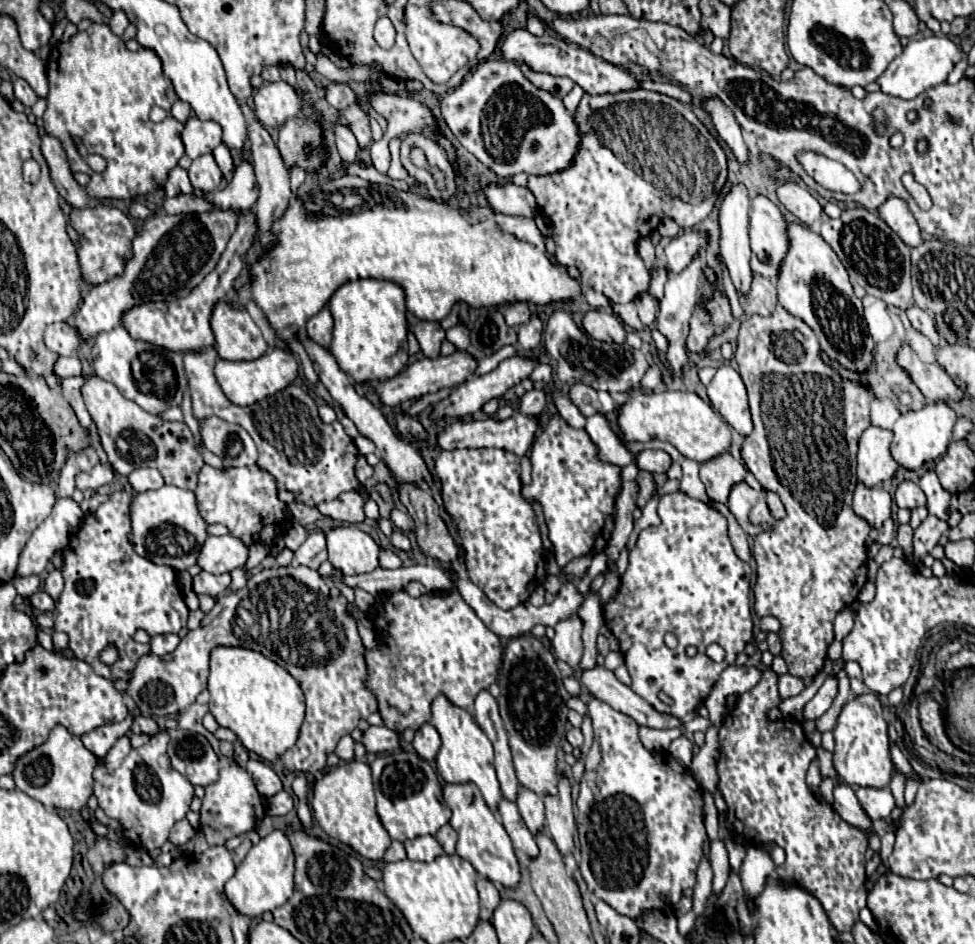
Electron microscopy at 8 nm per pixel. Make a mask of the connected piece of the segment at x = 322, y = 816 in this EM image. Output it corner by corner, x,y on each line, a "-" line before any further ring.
347,762
339,764
335,770
327,772
321,780
313,786
313,800
311,800
313,816
319,826
335,840
351,846
357,854
367,860
379,862
387,846
391,846
391,838
383,828
379,814
375,810
375,792
371,782
371,768
363,762

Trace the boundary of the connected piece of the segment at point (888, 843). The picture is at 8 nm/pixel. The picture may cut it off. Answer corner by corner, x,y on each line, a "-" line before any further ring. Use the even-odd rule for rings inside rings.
887,830
887,834
881,838
881,860
883,862
889,858
893,844
895,844
895,834
893,834
893,830

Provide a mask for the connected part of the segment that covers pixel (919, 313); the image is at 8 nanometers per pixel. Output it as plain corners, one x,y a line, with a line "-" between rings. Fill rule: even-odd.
913,304
913,306
909,306
905,312
907,312
907,318
911,320
911,324
913,324
915,330
919,330
921,334
925,334
935,346
941,344
941,338
939,338
937,330
935,330
935,324
933,324
933,320
929,318
929,314
927,314
925,310
921,310
919,306

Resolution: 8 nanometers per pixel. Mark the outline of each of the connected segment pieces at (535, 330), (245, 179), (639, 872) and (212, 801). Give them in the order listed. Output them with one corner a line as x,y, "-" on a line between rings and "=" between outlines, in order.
531,316
531,322
527,326
519,326
517,336
519,336
519,346
523,350
533,350
541,344
541,332
543,332
543,324
537,316
=
241,160
235,166
235,174
233,180
225,186
225,190
217,190
217,192
209,192
205,198
209,202
215,202
215,206
219,210
251,210
257,202
259,196
259,182
255,176
255,168
249,160
=
593,698
589,704
587,704
587,710
589,710
589,716
593,720
593,732
595,732
595,738
593,738
593,746
585,758
585,774
579,782
581,786
581,792
579,792
579,798
577,798
577,828
579,828
579,844
581,844
581,874
587,882
587,888
589,892
593,892
597,898
605,900
611,908
615,908
619,914
623,916
629,916
633,920
637,920
639,916
643,916
647,910
665,910
665,912
673,912
677,902
683,898
683,890
687,888
693,888
695,886
695,876
697,876
697,866
703,858
703,842
707,840
707,832
705,832
705,824
703,824
703,796
701,796
701,790
699,790
699,784
693,780
693,776
689,772
683,770
677,770
677,762
671,758
671,756
655,756
653,752
645,750
645,746
641,744
639,736
637,736
637,722
631,720
629,716
613,710
609,704
605,704
603,700
597,700
=
231,764
229,768
219,772
219,780
205,788
205,798
201,806
201,830
209,844
225,846
233,836
245,834
255,828
259,820
265,816
265,800
257,792
253,778
239,764

